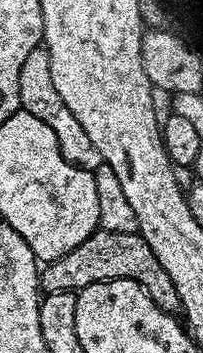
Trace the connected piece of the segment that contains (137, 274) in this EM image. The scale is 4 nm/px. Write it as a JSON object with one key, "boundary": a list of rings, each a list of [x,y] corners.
{"boundary":[[[99,229],[80,247],[72,247],[68,255],[60,255],[60,259],[47,261],[40,269],[40,289],[43,294],[68,291],[77,293],[78,290],[88,287],[92,283],[104,283],[117,277],[132,279],[140,283],[140,287],[150,296],[152,303],[160,307],[165,313],[177,314],[182,308],[180,295],[176,295],[176,287],[172,278],[164,267],[160,267],[160,259],[152,255],[152,247],[143,239],[141,233],[121,233]]]}

